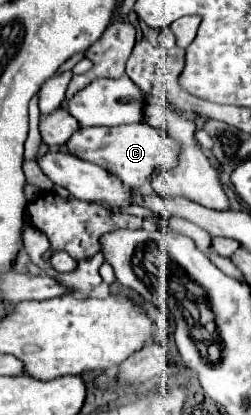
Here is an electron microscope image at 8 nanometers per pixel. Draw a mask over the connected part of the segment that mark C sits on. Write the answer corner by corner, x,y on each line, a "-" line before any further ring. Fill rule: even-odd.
145,123
116,126
79,127
67,141
69,153
103,167
105,171
117,175
127,187
145,187
151,183
155,171
167,171
177,165
179,145

